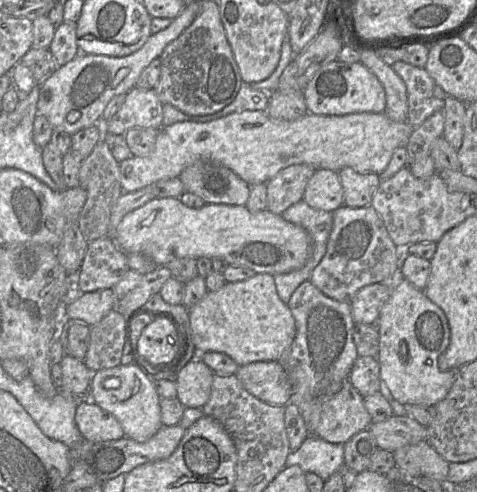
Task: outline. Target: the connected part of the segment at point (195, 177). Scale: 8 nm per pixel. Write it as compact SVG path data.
M199 160L179 175L184 190L202 198L207 204L244 206L250 186L229 168L210 160Z

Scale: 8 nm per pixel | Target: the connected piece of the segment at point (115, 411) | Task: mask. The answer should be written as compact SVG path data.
M133 362L94 372L90 381L89 400L111 413L120 423L125 436L137 442L148 441L163 426L161 398L154 387L154 381Z

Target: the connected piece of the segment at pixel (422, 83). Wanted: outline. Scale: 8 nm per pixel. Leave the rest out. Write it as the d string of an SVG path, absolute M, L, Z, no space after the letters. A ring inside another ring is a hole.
M405 62L394 63L392 69L404 81L407 89L407 123L418 128L427 118L443 110L447 94L431 78L426 69Z

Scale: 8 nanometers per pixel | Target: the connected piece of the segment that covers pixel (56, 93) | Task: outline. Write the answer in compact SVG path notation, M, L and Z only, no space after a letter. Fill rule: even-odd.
M187 1L170 26L151 34L138 51L128 56L113 57L80 53L70 62L59 66L40 86L37 114L45 116L54 131L62 131L70 135L81 129L100 124L102 113L109 101L114 96L127 94L133 87L136 87L141 72L155 58L159 58L165 47L191 25L200 10L201 1Z

